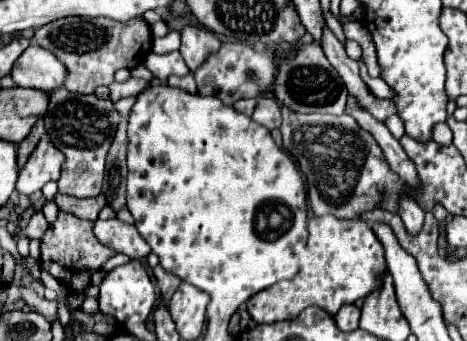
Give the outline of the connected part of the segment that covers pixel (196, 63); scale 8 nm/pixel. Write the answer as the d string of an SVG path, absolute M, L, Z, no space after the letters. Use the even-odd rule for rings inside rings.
M185 26L181 30L179 52L183 54L183 60L191 72L195 72L201 64L205 64L205 58L209 58L209 54L217 54L219 48L221 42L217 40L217 36L205 28Z

